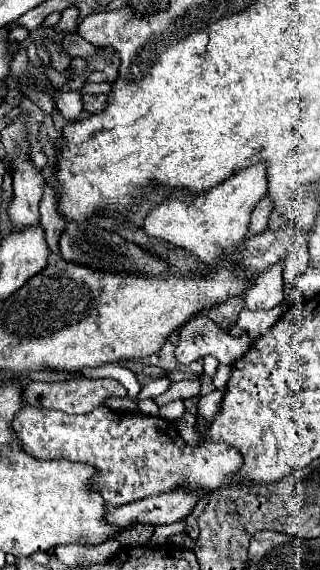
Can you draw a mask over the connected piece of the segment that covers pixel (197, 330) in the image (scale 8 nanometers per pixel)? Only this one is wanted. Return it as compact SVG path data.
M202 312L176 330L176 358L184 366L202 360L204 356L214 356L218 362L232 366L242 354L246 354L246 350L250 350L250 344L250 338L234 338L226 334Z

